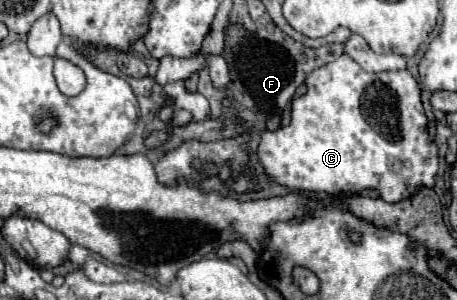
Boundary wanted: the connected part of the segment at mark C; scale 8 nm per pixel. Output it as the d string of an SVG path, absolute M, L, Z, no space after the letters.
M342 54L338 60L316 68L314 72L308 74L306 78L306 94L300 98L292 100L292 120L286 128L278 128L278 130L266 130L260 134L260 144L256 150L256 156L260 160L260 164L264 166L264 172L274 178L276 184L280 186L288 186L292 190L306 190L306 192L326 192L326 194L338 194L338 192L362 192L362 190L376 190L378 196L386 202L400 202L408 196L412 196L414 192L418 192L420 188L434 188L434 178L438 174L438 146L434 140L428 138L428 118L424 114L422 102L420 102L420 86L418 80L408 72L380 72L380 74L370 74L366 70L362 70L350 56Z

